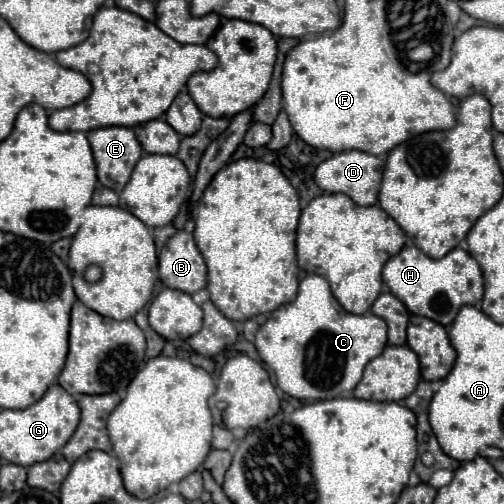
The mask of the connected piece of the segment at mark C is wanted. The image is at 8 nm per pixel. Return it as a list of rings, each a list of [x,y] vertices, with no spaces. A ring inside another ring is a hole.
[[[308,274],[294,302],[276,308],[256,334],[260,358],[276,374],[282,392],[298,400],[328,400],[352,392],[360,382],[364,366],[386,348],[386,324],[374,314],[350,314],[332,296],[328,282]]]

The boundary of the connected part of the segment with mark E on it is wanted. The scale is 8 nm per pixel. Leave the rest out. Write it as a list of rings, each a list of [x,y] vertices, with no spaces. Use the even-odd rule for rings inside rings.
[[[106,126],[90,130],[86,136],[94,152],[100,184],[120,194],[130,180],[132,168],[142,156],[140,142],[132,128]]]

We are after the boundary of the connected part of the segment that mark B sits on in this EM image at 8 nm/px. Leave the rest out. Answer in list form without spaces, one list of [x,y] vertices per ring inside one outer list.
[[[180,230],[166,242],[160,252],[158,272],[164,286],[186,294],[194,294],[206,286],[206,262],[190,232]]]

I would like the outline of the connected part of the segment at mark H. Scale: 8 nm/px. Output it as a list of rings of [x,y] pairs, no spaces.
[[[404,246],[396,256],[392,256],[384,264],[382,280],[386,282],[390,292],[398,300],[402,300],[412,314],[426,316],[442,326],[452,324],[462,304],[478,304],[478,300],[482,300],[484,294],[480,266],[462,248],[454,248],[444,258],[434,260],[416,246]]]

